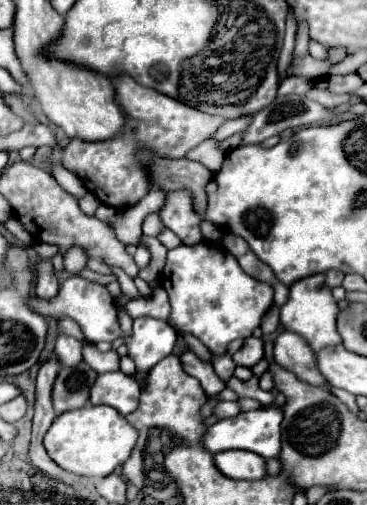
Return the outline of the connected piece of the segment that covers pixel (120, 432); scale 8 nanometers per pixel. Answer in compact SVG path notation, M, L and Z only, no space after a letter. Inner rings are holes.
M86 406L80 410L70 410L54 418L50 430L44 436L44 448L48 456L60 464L60 468L78 476L104 478L114 472L116 466L126 462L136 444L136 432L110 406Z

